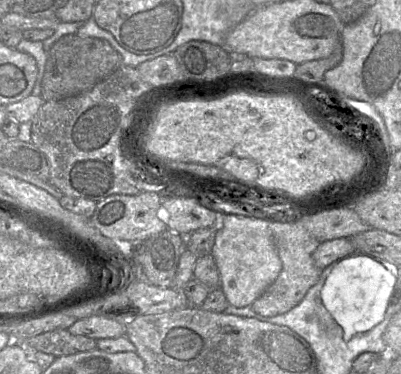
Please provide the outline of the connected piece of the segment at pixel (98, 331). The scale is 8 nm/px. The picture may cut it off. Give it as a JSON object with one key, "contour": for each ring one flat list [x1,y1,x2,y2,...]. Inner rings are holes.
{"contour":[[92,315,73,323,68,329,73,335,83,335,94,339,124,336,126,321,106,315]]}

